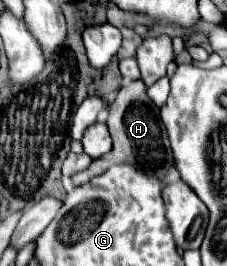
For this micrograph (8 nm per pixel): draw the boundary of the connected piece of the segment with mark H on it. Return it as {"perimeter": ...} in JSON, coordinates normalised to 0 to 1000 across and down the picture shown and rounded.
{"perimeter":[[[586,301],[551,323],[533,323],[507,383],[480,398],[471,474],[480,474],[480,496],[498,519],[498,564],[445,594],[410,602],[374,647],[339,647],[322,662],[330,692],[374,692],[410,662],[454,654],[471,632],[489,632],[498,617],[533,617],[533,609],[559,609],[559,617],[586,617],[612,632],[665,632],[683,662],[727,669],[736,639],[762,624],[762,571],[744,549],[736,489],[727,489],[718,459],[700,451],[700,406],[683,406],[683,391],[665,391],[665,376],[648,361],[648,323],[630,316],[630,301]]]}

